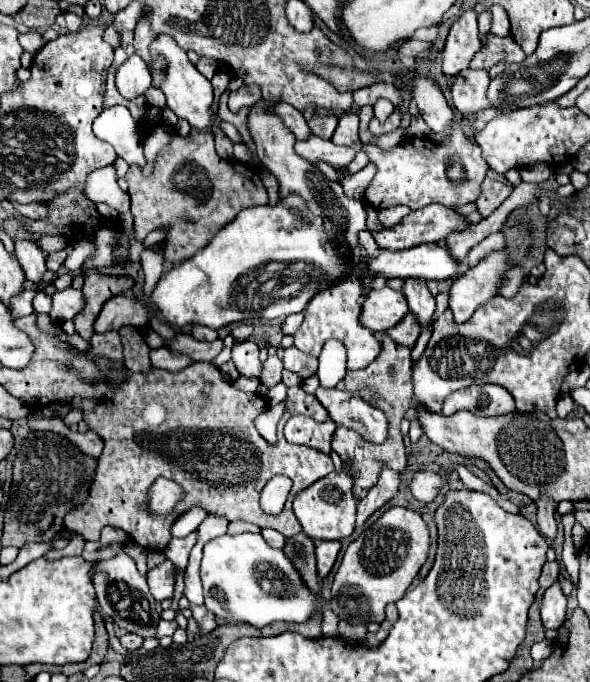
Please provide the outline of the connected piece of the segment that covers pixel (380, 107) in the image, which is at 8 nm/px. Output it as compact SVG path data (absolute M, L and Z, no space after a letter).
M377 99L377 103L373 105L373 111L375 111L375 117L379 117L383 121L387 115L391 115L395 111L395 107L389 99Z

